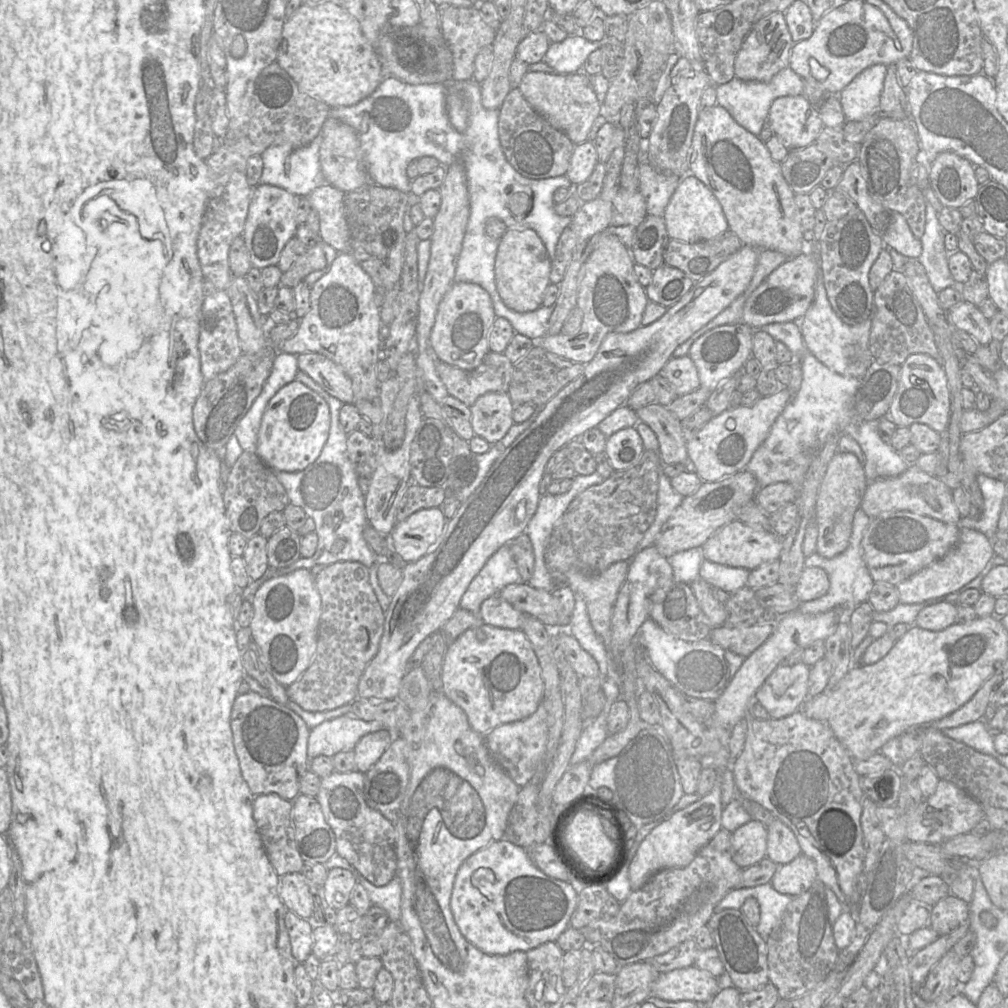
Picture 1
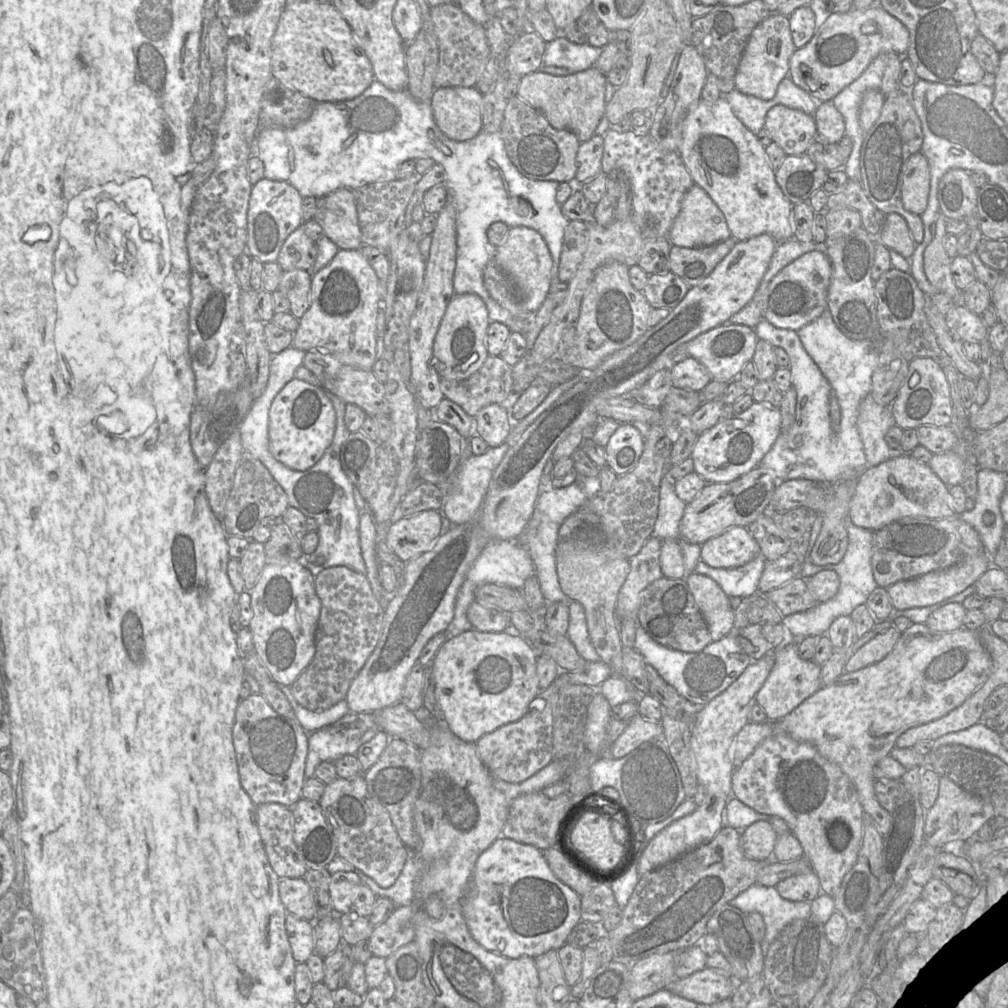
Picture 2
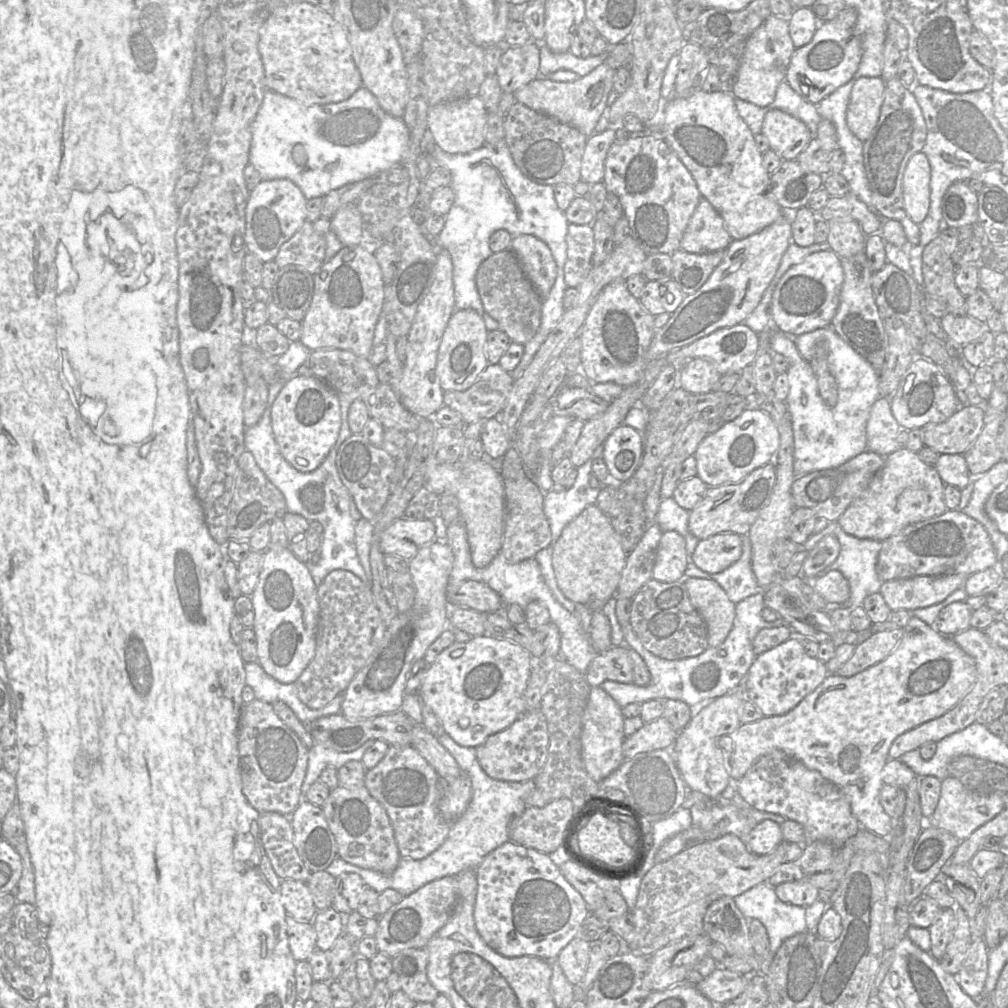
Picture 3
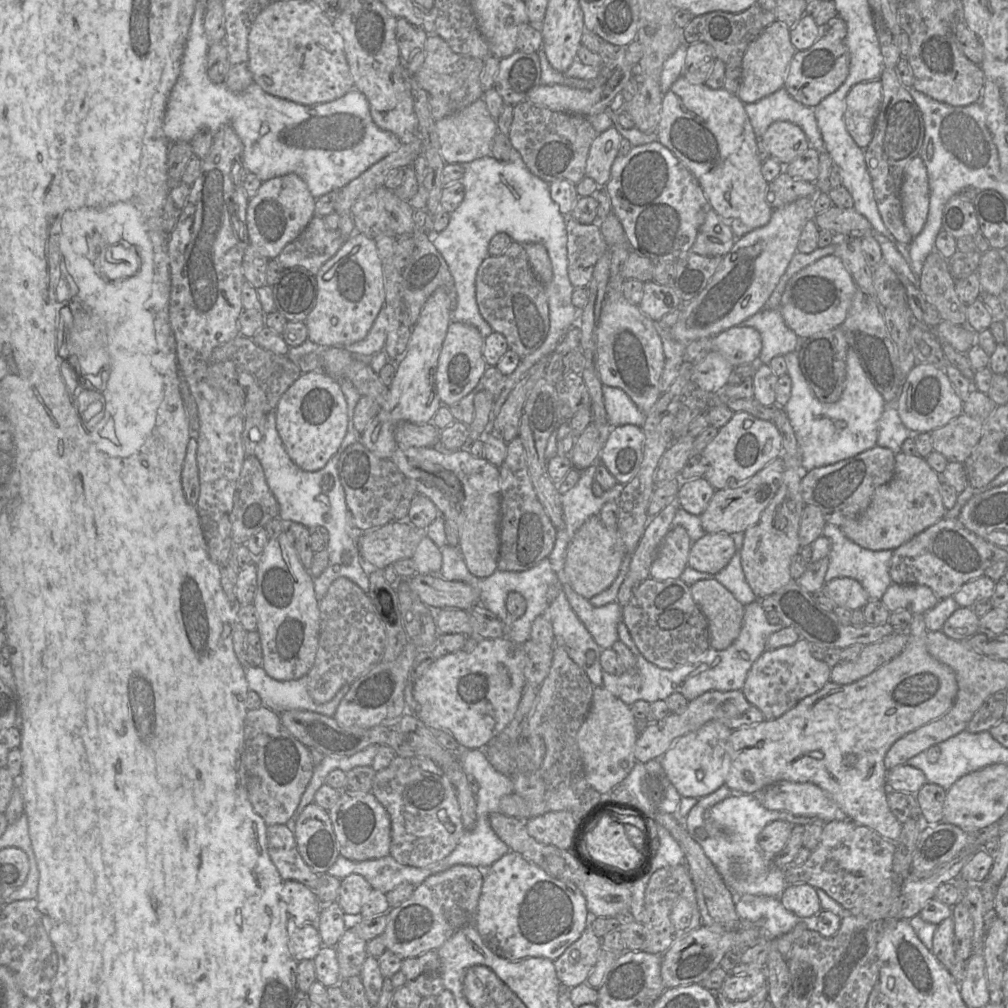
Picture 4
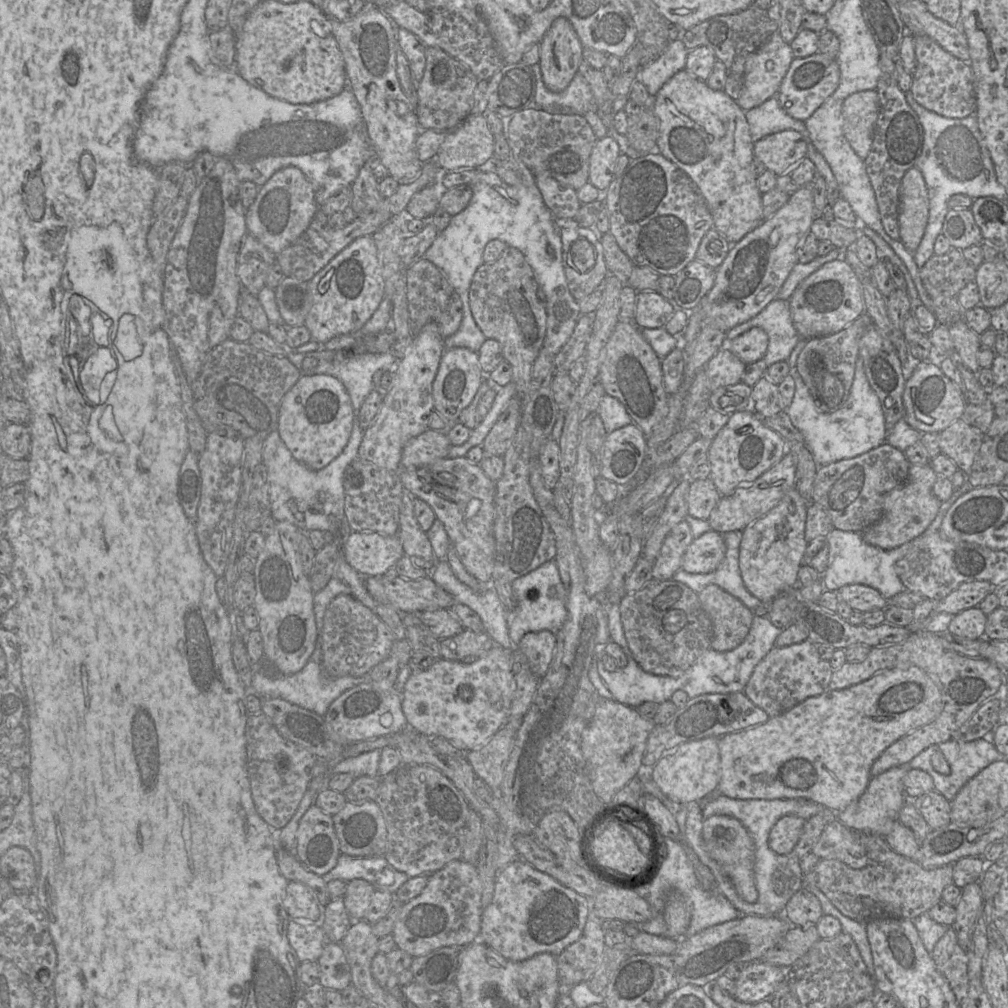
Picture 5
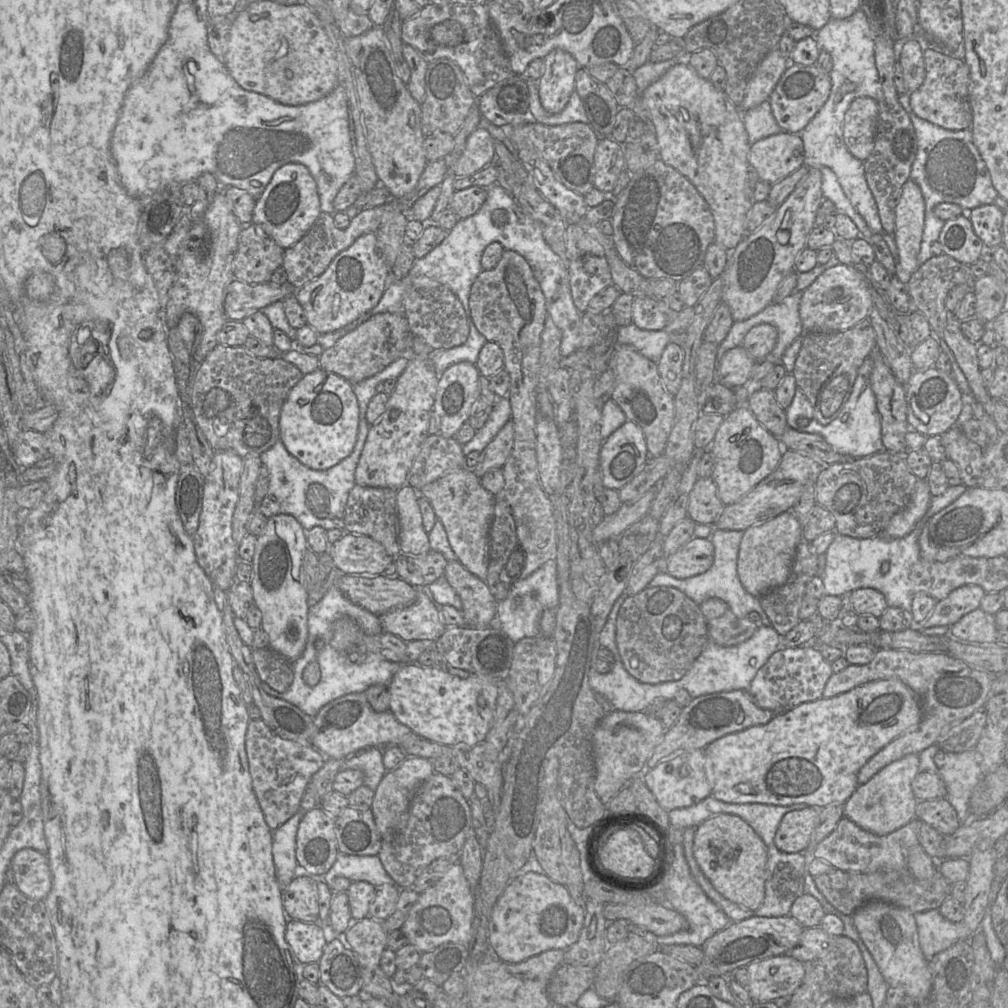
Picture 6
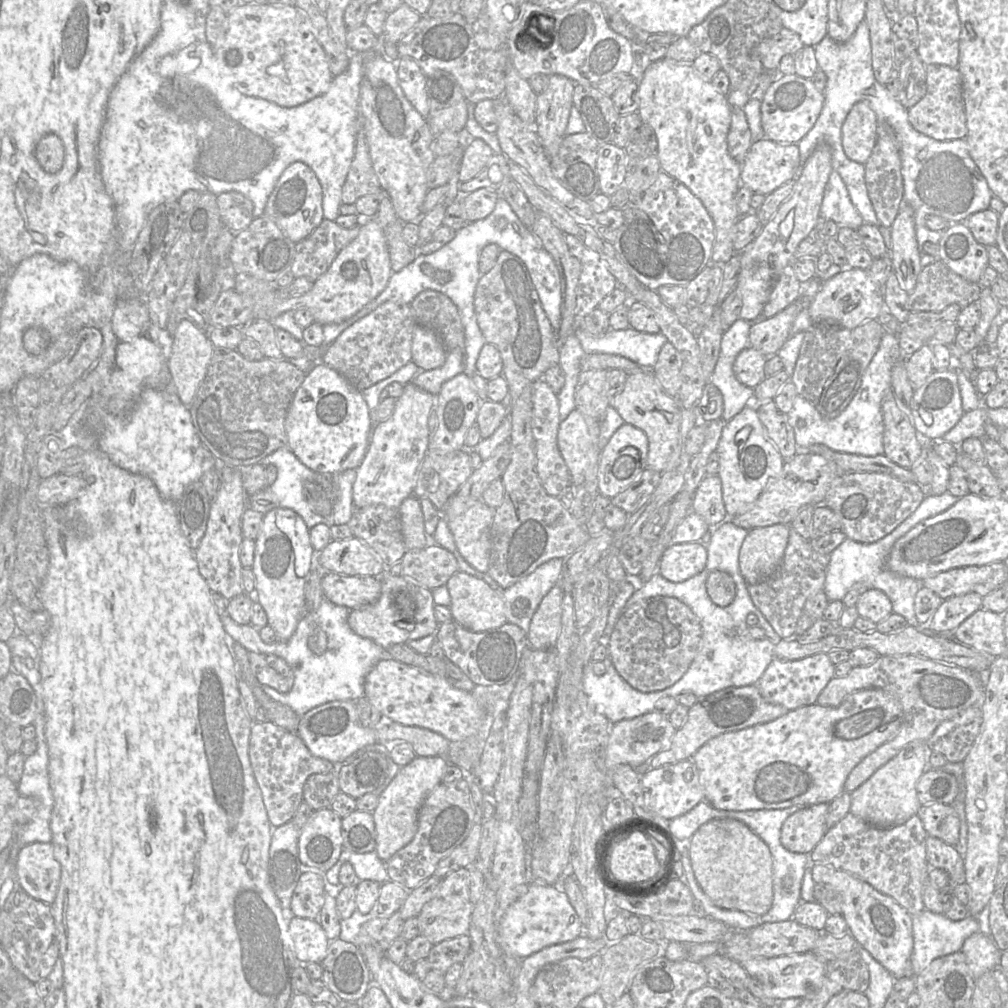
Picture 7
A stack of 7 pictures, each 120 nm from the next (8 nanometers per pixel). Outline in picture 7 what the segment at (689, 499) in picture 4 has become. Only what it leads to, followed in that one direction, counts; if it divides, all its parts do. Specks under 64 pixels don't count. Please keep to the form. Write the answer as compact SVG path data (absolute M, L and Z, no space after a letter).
M706 475L692 498L692 511L711 527L728 519L722 496L722 483L718 475Z

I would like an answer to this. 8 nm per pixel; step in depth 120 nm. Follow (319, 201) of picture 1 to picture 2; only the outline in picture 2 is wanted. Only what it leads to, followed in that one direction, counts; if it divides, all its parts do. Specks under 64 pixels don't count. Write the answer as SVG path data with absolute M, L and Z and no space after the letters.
M337 189L325 197L325 213L321 222L324 236L339 249L359 249L362 234L353 190Z

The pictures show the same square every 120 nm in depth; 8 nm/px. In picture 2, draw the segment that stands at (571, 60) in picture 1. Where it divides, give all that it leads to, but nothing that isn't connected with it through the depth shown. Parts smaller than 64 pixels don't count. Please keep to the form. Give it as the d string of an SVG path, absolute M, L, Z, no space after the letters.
M559 33L556 39L546 43L543 65L580 72L592 67L602 52L602 47L575 44Z

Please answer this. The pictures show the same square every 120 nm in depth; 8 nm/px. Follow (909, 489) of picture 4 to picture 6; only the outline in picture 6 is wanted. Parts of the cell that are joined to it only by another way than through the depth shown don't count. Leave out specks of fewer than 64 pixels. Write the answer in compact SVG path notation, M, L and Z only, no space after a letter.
M918 479L907 504L893 515L882 535L897 539L911 533L927 512L931 498L927 479Z

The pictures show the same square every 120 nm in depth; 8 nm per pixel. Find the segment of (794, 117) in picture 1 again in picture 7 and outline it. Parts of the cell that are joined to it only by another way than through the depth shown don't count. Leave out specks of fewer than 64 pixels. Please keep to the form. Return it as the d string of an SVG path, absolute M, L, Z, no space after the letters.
M763 138L752 143L741 169L741 185L768 195L795 179L800 164L797 144L780 144Z

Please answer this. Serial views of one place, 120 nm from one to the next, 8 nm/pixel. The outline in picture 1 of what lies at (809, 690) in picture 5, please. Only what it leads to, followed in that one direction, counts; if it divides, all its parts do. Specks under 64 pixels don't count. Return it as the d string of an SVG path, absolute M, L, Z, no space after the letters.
M804 663L793 666L779 665L757 690L755 698L767 711L769 718L778 720L792 715L808 699L810 667Z

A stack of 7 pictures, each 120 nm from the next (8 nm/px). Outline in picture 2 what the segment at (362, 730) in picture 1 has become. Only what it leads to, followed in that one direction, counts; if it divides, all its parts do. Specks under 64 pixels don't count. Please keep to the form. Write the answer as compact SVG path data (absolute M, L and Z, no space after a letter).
M327 728L309 733L304 781L314 776L320 763L334 763L345 755L355 755L359 747L371 740L378 731L367 730L361 737L354 739L347 739L340 733L330 733Z

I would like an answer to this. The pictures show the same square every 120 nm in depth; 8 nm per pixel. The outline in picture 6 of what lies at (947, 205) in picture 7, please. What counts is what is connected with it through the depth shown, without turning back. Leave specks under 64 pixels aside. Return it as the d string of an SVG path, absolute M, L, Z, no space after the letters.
M908 93L900 94L899 102L909 114L917 137L918 149L912 164L910 179L919 185L925 200L924 231L918 255L918 266L921 266L934 256L931 245L938 241L945 224L945 221L934 214L934 208L937 205L954 203L964 211L971 211L976 207L994 204L999 194L974 144L971 129L951 131L918 117L910 107L910 94Z

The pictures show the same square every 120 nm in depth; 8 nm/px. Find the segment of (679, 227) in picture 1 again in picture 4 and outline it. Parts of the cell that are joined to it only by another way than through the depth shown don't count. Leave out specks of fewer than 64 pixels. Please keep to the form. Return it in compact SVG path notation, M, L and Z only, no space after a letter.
M710 209L690 251L705 257L724 257L736 241L731 228Z

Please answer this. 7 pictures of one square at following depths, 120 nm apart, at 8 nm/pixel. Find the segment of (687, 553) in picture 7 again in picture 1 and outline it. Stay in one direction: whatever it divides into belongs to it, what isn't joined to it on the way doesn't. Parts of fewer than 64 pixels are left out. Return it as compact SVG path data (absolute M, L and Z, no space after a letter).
M737 519L718 529L702 545L705 560L717 564L754 570L764 563L779 559L782 550L782 538L773 531L756 529Z

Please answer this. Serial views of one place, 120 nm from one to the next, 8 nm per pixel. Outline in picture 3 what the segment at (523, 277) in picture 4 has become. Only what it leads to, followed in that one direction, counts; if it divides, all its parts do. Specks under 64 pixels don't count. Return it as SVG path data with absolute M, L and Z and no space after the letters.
M511 249L492 253L480 264L476 274L476 286L485 312L498 322L499 329L505 332L512 342L525 345L534 337L541 323L543 300L526 277L519 260Z

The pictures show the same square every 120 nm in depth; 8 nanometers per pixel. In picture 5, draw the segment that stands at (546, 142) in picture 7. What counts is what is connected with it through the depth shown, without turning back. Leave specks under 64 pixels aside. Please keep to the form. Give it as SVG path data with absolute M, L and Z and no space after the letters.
M556 18L540 42L540 70L546 88L563 91L578 72L583 46L571 22Z

